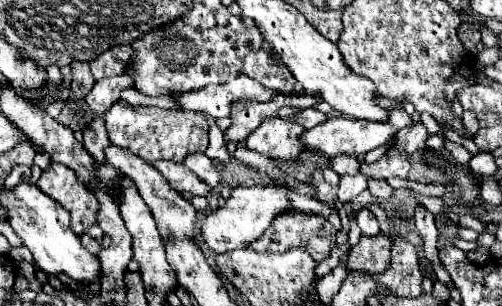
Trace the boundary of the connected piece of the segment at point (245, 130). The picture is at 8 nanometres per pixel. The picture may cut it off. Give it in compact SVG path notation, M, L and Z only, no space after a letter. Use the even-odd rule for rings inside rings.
M276 95L270 103L234 103L232 107L232 127L224 131L226 141L244 141L266 117L278 115L278 109L284 105L308 109L316 105L318 99L312 95Z

